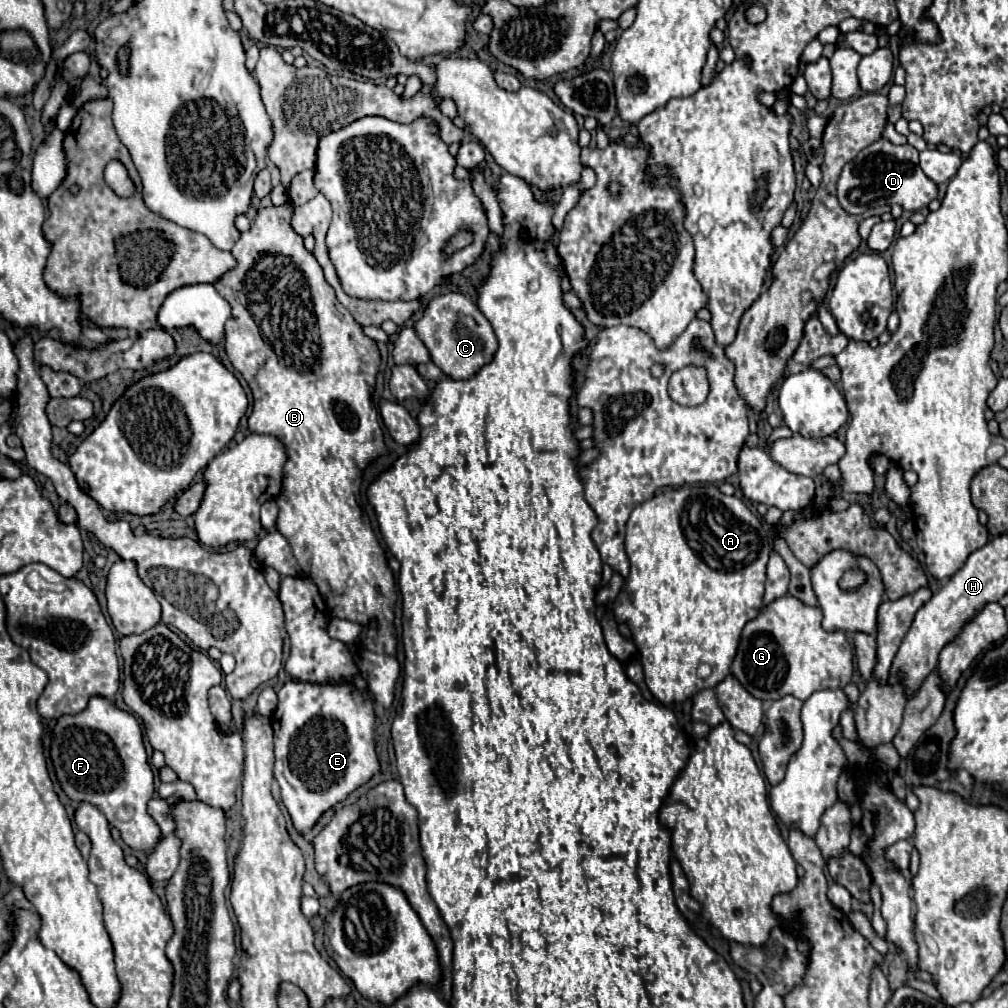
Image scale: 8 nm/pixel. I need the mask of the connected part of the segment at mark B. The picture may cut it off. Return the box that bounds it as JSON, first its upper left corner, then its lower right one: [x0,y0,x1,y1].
[215,169,397,655]

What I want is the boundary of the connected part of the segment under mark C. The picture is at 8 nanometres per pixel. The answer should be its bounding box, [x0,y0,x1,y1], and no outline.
[415,293,497,379]

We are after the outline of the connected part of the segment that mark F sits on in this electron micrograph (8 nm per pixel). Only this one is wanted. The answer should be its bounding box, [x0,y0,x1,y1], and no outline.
[51,697,163,853]

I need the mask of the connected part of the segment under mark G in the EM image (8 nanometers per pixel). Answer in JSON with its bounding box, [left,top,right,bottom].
[731,595,853,701]

